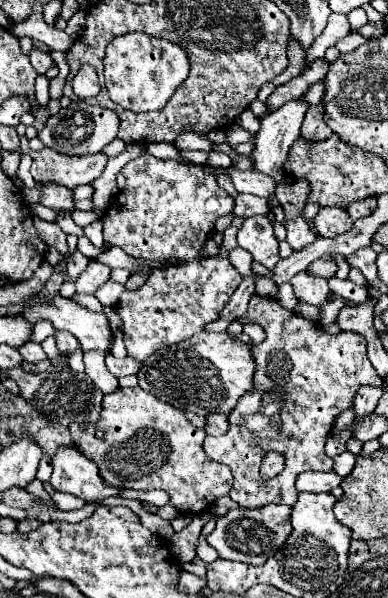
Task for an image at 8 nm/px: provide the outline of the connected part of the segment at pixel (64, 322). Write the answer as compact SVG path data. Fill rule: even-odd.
M52 273L54 277L50 277L44 285L44 289L28 299L22 299L20 301L20 307L24 309L22 313L18 313L20 317L28 319L28 323L38 323L42 321L44 317L54 325L56 331L68 331L72 333L84 351L88 349L100 349L100 351L108 351L110 349L110 339L112 339L112 331L108 327L108 319L102 315L102 313L92 313L88 309L84 309L80 303L76 303L74 299L70 297L62 297L59 290L60 286L65 282L66 277L60 275L60 273ZM58 279L58 281L56 281Z

